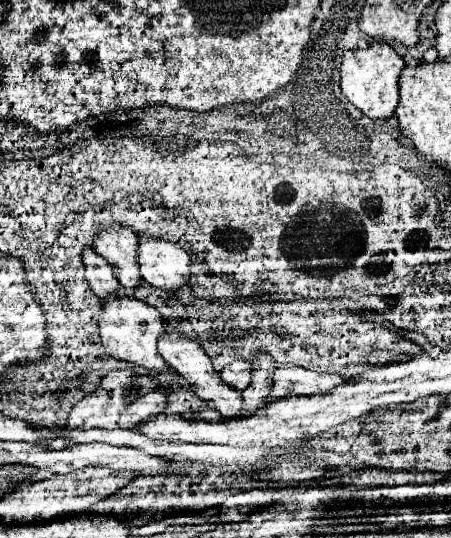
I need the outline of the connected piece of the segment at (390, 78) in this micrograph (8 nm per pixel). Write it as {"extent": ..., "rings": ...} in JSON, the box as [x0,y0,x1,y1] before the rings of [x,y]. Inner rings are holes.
{"extent":[341,40,405,118],"rings":[[[383,40],[369,44],[367,48],[359,50],[345,50],[343,64],[341,64],[341,92],[349,102],[359,108],[369,118],[391,118],[395,106],[399,102],[399,74],[405,68],[403,58]]]}

